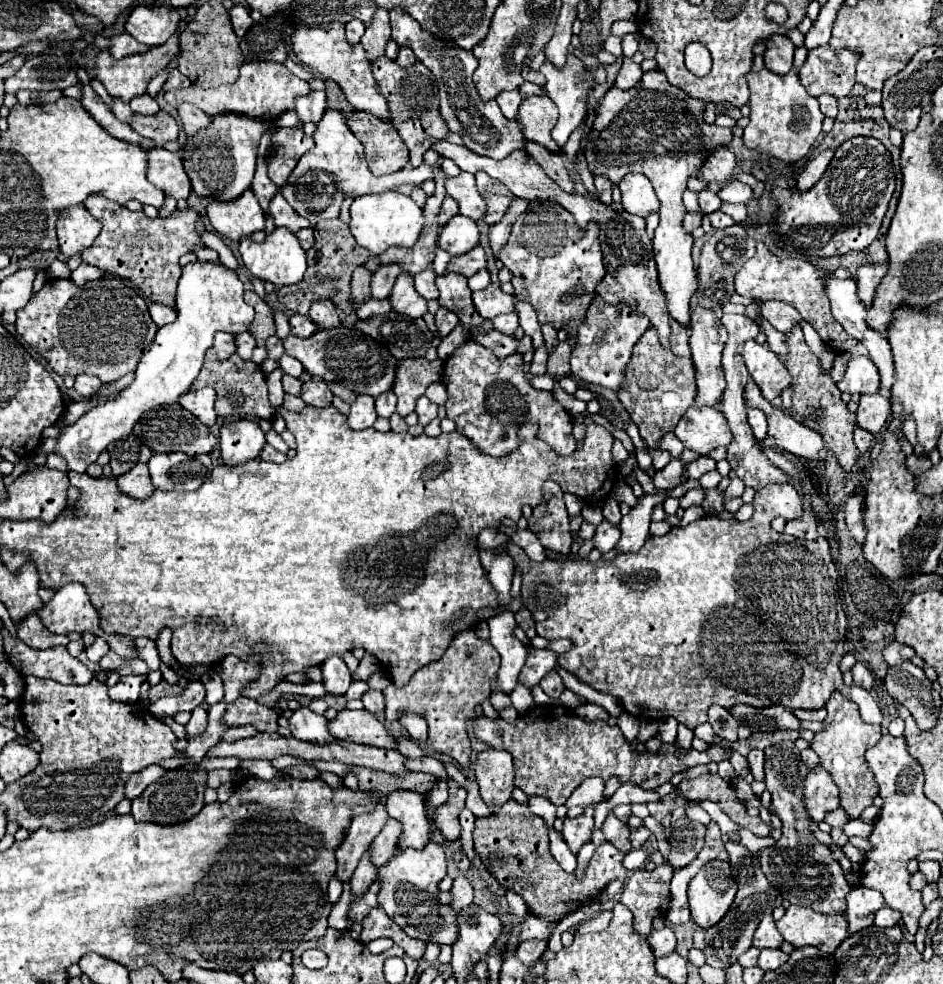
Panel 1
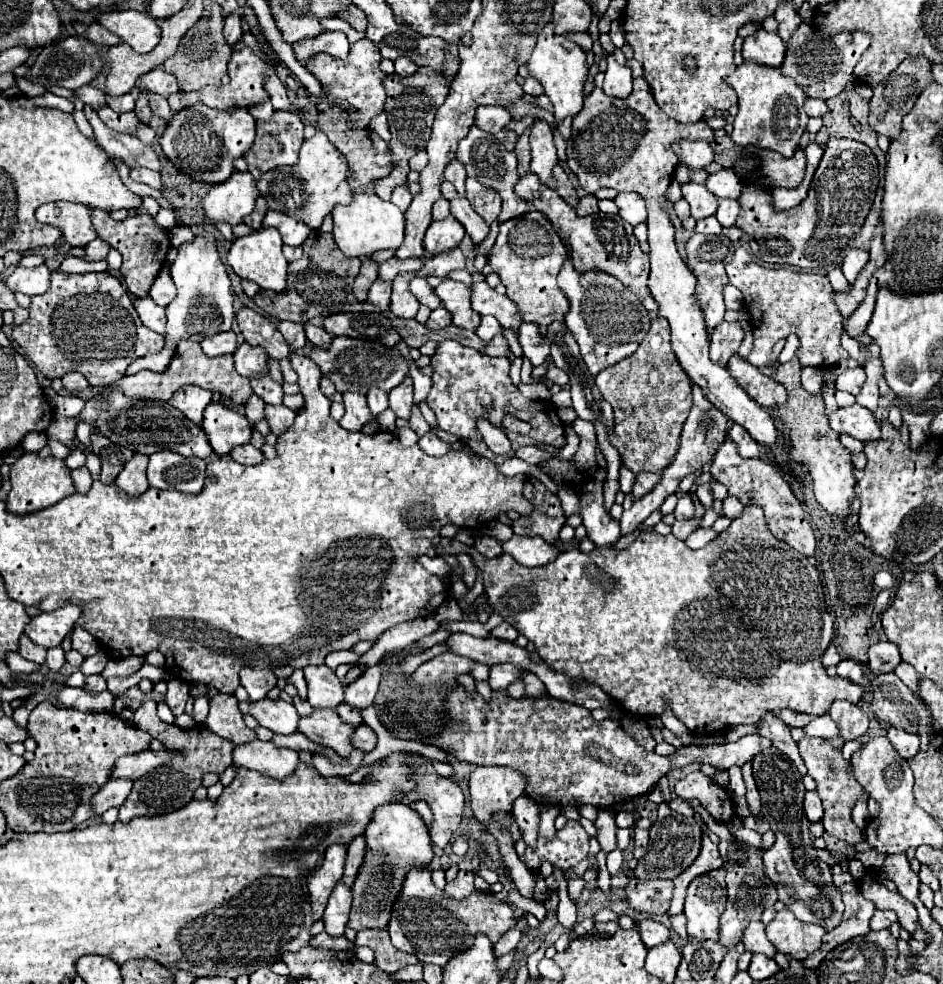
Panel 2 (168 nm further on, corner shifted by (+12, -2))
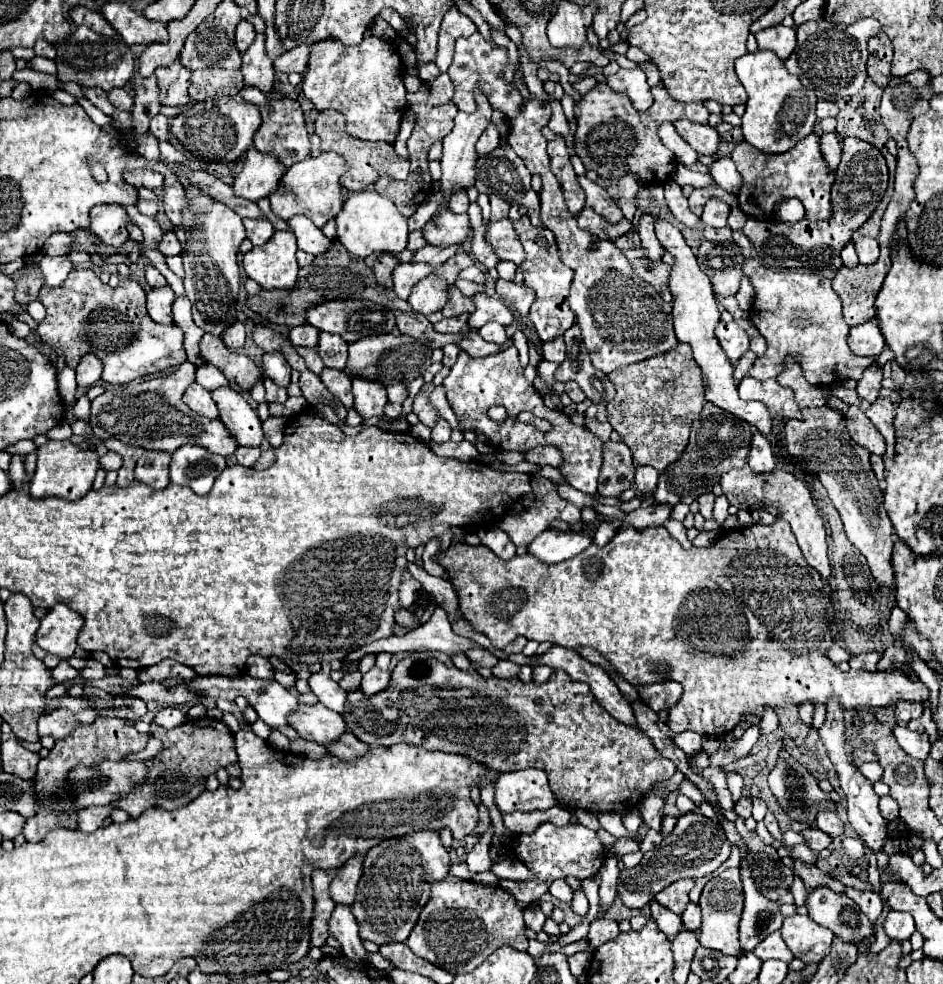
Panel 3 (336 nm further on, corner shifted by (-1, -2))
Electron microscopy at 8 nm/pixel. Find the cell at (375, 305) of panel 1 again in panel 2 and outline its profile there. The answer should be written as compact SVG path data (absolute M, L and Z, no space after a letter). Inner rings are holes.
M374 281L374 285L368 291L368 303L372 303L376 309L386 311L390 305L390 293L392 293L392 283L384 281Z

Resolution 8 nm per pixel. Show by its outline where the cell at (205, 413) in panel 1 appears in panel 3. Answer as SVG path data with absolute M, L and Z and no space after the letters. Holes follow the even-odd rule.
M191 383L185 389L183 401L189 405L189 409L193 409L195 413L199 413L203 417L209 417L209 419L219 417L219 411L217 411L215 401L211 399L211 393L207 389L203 389L199 383Z

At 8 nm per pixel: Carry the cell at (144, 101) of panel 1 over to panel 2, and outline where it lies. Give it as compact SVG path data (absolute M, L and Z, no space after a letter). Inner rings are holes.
M126 93L120 97L108 97L106 99L108 107L114 109L116 113L126 113L126 111L134 111L134 103L136 103L136 93Z

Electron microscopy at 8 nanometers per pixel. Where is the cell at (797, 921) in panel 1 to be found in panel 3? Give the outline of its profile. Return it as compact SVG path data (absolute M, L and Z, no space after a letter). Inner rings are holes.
M807 915L785 917L781 935L791 953L805 965L819 963L831 949L833 933L827 927L817 925Z

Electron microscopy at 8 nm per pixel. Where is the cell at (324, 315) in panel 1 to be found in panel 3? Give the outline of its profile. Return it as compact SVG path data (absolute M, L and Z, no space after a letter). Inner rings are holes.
M323 331L321 337L319 337L317 351L319 351L319 357L323 359L325 367L339 369L339 371L345 369L345 363L347 363L347 343L339 335Z

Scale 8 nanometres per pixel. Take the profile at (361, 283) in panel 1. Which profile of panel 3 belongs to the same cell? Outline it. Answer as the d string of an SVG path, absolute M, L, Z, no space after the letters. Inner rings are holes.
M381 253L377 257L377 261L375 261L375 267L373 267L375 277L377 277L377 283L383 285L383 287L387 287L387 289L391 289L391 285L393 285L391 273L393 273L393 269L397 265L399 265L399 259L397 257L393 257L391 253Z

